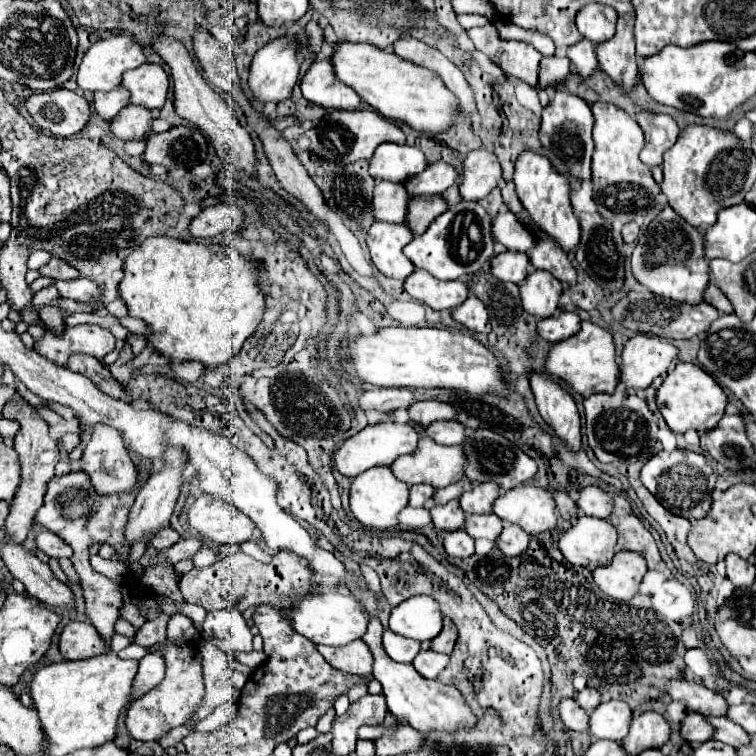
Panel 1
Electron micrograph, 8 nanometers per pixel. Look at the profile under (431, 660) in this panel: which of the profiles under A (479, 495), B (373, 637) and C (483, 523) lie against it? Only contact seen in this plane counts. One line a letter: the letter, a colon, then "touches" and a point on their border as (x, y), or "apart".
A: apart
B: touches (420, 673)
C: apart

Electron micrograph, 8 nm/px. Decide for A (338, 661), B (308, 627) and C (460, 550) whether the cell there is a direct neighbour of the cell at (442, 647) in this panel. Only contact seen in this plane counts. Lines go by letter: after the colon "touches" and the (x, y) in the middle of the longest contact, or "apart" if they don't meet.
A: apart
B: apart
C: apart

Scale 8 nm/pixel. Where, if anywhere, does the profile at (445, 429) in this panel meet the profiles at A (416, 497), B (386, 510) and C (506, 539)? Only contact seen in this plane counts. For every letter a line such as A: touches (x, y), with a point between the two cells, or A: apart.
A: apart
B: apart
C: apart

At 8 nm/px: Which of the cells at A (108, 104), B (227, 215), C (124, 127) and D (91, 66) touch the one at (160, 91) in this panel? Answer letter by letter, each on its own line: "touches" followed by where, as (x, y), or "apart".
A: touches (128, 93)
B: apart
C: touches (143, 106)
D: touches (130, 69)

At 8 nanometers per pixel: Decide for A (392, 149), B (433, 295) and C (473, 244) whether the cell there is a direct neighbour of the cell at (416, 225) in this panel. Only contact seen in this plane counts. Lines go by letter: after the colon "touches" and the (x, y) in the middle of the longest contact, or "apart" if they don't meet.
A: apart
B: apart
C: touches (430, 222)

